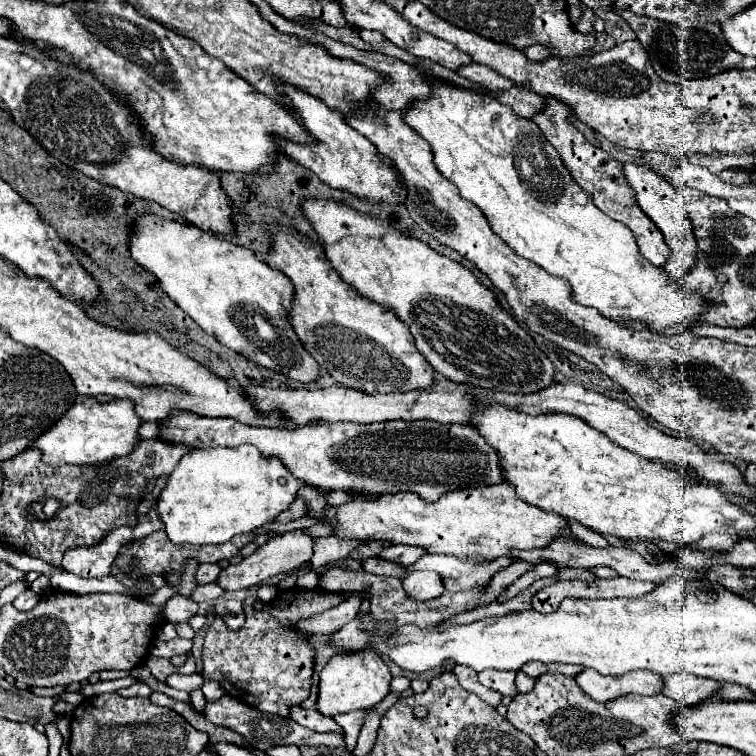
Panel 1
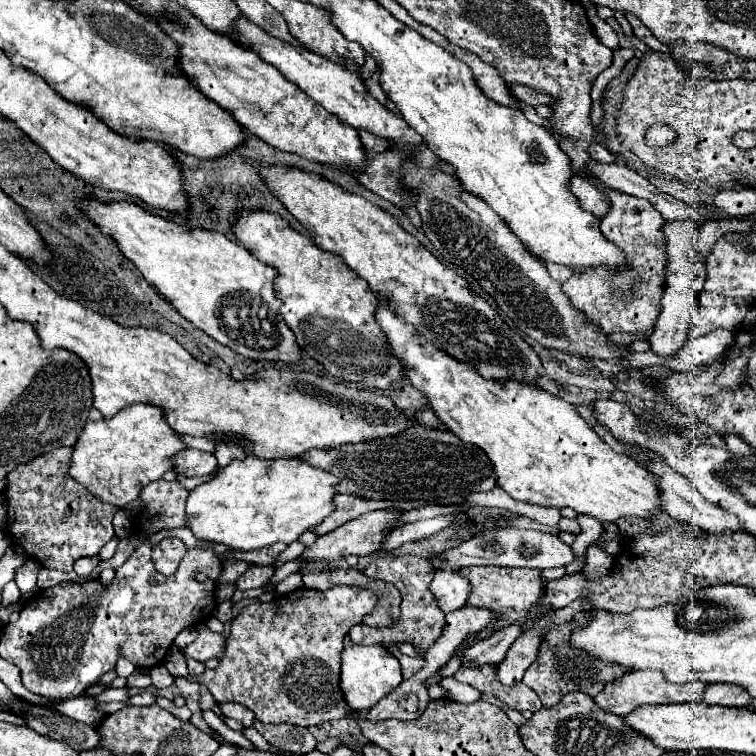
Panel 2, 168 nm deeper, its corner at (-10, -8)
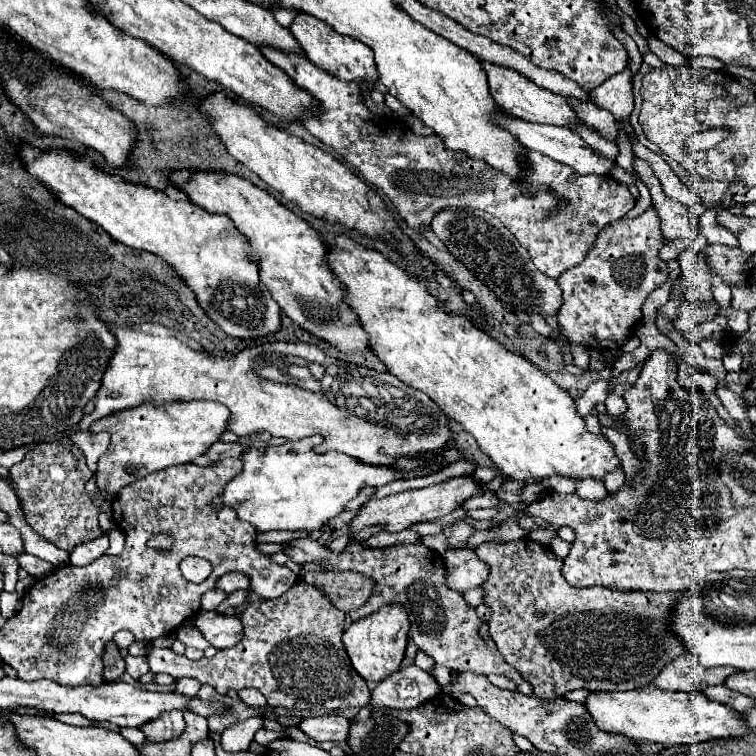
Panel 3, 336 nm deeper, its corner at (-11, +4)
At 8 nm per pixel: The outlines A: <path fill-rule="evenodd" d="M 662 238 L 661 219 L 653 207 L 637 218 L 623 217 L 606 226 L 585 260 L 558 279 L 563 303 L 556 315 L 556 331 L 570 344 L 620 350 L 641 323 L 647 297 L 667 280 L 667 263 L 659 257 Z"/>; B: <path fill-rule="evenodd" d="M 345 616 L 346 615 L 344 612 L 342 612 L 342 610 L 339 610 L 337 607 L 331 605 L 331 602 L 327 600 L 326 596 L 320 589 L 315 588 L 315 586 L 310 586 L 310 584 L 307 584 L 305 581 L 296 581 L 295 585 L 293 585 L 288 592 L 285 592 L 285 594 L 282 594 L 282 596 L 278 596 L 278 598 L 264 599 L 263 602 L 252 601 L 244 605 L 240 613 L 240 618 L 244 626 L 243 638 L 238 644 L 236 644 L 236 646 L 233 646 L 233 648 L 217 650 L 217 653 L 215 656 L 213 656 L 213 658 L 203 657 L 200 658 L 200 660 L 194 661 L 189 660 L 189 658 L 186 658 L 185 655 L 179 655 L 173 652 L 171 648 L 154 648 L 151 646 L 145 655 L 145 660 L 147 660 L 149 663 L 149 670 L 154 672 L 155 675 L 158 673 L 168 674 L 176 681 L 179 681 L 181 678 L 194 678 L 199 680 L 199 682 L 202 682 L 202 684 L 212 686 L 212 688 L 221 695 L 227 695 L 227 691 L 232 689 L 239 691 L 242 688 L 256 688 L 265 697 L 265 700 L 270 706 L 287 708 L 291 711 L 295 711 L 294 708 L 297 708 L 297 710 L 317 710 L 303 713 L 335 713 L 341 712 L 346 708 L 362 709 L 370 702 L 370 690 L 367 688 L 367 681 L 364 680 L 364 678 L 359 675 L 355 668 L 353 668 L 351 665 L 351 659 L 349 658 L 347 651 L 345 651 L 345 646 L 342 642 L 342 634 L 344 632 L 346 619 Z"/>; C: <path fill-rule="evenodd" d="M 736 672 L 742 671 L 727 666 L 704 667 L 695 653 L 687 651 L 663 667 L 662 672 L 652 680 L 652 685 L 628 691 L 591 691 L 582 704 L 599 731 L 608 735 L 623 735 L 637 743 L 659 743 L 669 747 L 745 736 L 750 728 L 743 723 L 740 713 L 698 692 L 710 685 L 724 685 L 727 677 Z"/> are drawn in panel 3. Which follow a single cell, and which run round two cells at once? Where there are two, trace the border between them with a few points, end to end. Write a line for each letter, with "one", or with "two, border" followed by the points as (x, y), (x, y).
A: one
B: one
C: two, border (651, 685), (669, 690), (697, 691)

